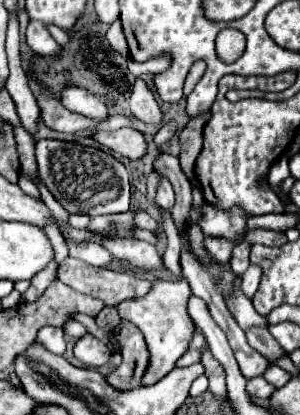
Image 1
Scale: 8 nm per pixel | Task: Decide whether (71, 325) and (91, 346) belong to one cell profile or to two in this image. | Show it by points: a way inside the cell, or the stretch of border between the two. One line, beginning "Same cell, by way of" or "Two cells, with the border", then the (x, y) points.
Two cells, with the border (75, 341), (81, 339), (81, 337), (84, 337), (86, 334), (88, 334)

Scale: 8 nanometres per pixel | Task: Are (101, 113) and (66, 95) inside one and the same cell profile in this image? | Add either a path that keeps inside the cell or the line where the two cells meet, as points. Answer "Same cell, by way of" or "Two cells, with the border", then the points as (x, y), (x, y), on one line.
Same cell, by way of (84, 104)

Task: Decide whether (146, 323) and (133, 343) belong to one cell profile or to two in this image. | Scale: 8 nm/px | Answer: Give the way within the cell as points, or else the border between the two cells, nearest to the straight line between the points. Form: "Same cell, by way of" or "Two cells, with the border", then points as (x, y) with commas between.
Two cells, with the border (122, 320), (133, 323), (141, 331), (150, 351), (150, 367), (147, 369), (146, 376), (143, 377), (142, 386)

